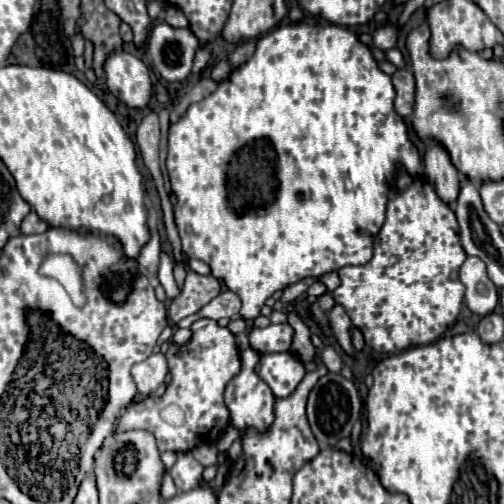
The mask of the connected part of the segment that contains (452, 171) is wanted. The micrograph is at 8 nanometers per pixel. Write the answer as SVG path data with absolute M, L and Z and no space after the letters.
M431 142L425 152L423 164L425 164L427 182L431 182L431 186L435 186L435 192L439 194L439 198L443 198L443 202L453 204L455 198L459 196L461 174L451 164L451 158L445 152L445 148L441 148L437 142Z

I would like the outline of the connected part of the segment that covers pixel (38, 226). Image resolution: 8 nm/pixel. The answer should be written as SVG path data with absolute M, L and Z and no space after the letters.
M31 210L29 214L27 214L27 218L21 222L21 232L23 234L41 234L41 232L45 232L49 226L47 226L47 222L43 222L37 214L35 214L35 210Z

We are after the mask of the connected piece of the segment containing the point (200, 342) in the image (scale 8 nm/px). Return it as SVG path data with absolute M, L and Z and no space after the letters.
M199 318L191 324L193 336L187 344L169 346L167 360L171 372L171 384L163 396L147 396L139 402L133 402L125 416L121 418L117 432L143 428L159 440L159 450L187 452L205 442L217 442L219 434L229 426L229 410L223 402L223 392L229 380L239 374L241 358L235 344L235 336L229 328L219 326L215 320Z

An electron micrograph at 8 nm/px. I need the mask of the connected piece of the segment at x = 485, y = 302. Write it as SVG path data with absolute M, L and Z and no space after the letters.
M469 256L463 262L459 276L467 288L465 302L467 302L469 310L479 316L493 312L493 308L499 302L499 292L497 292L497 286L489 280L489 276L485 272L485 264L479 258Z

